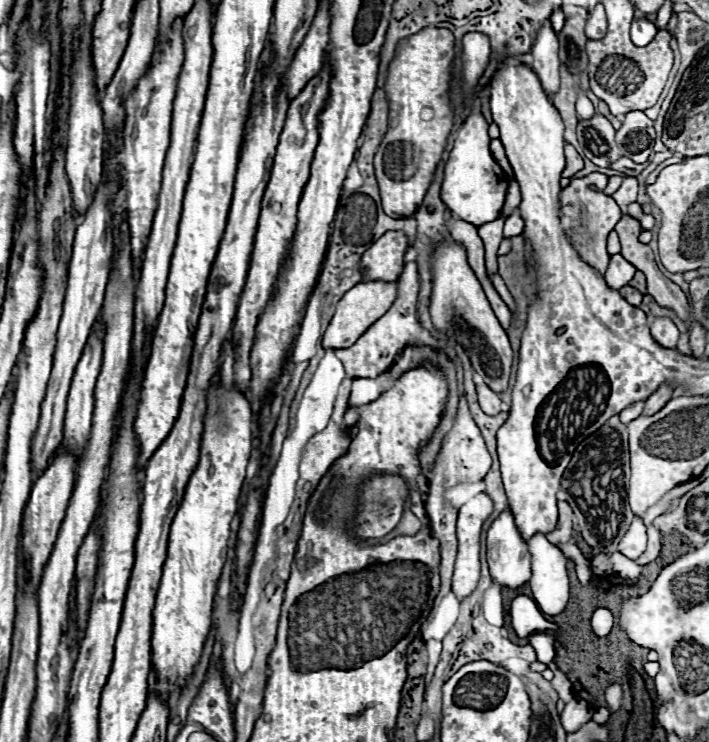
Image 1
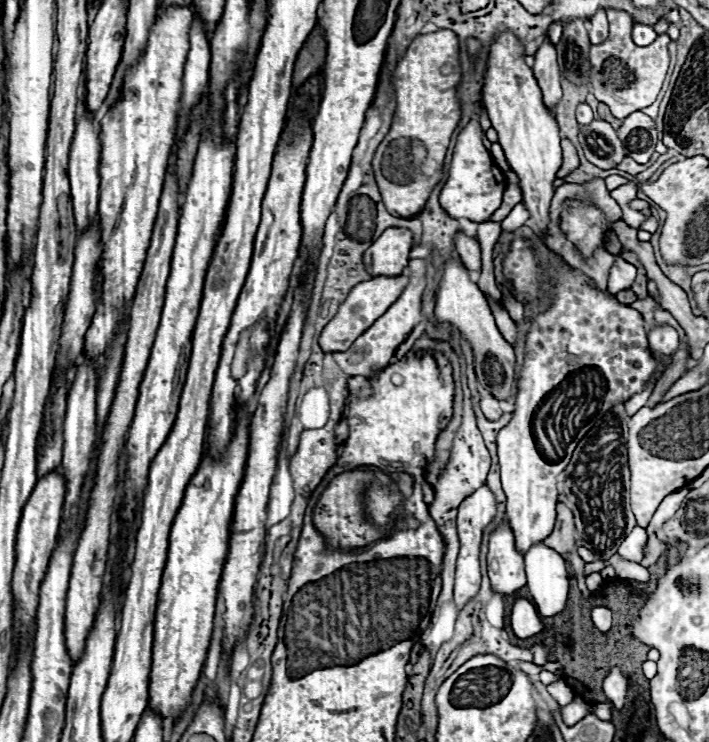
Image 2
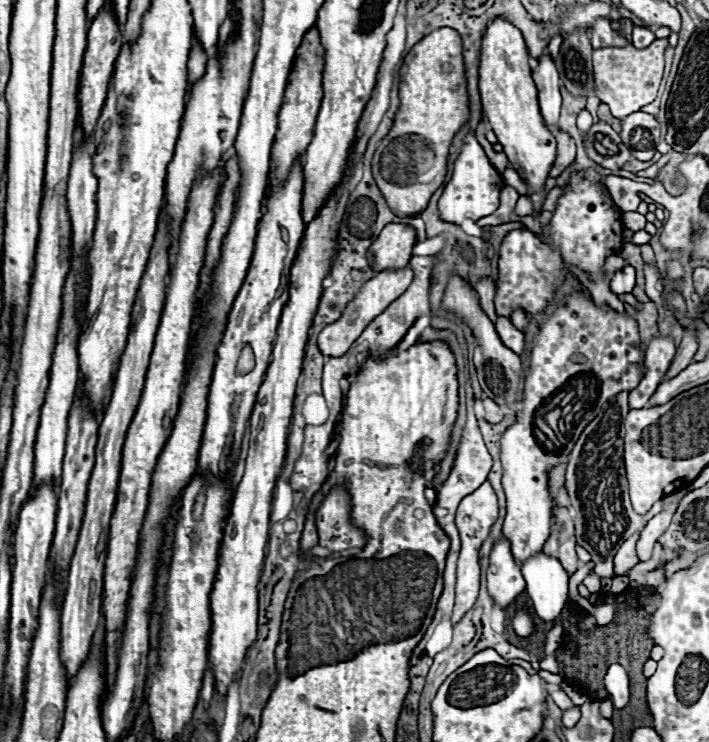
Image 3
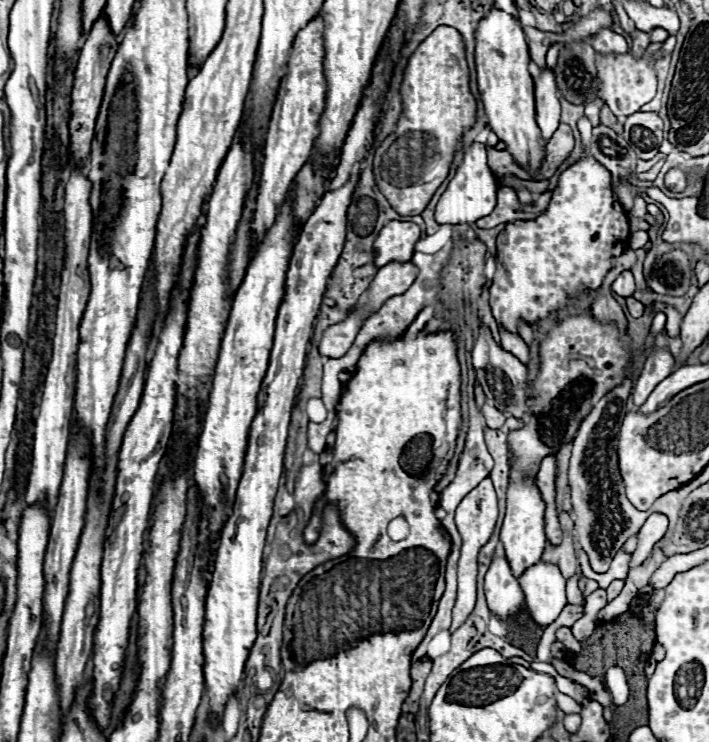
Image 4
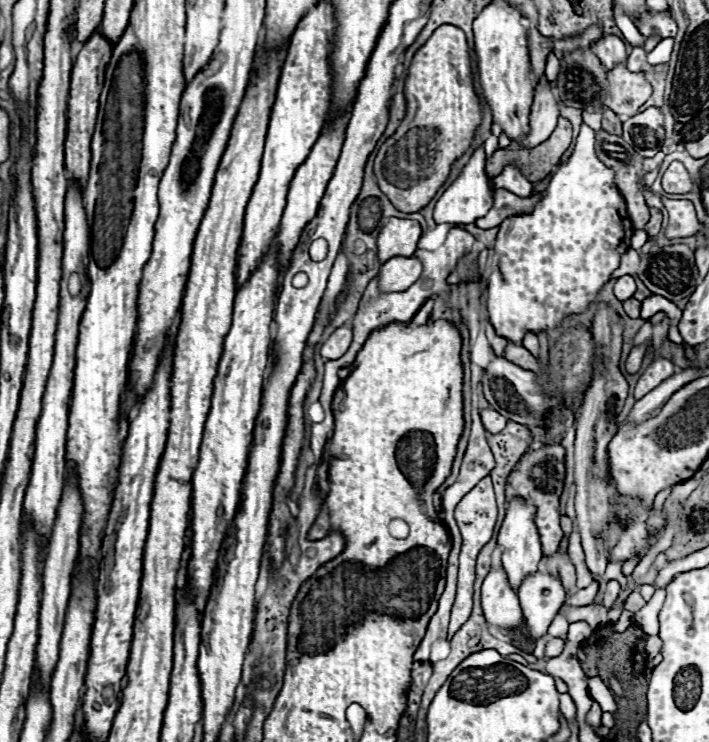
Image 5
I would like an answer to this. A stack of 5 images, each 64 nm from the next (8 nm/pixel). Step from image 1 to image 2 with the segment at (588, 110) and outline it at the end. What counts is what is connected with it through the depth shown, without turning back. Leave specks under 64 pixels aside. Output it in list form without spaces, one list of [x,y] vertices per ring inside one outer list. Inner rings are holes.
[[[586,102],[578,104],[578,108],[576,108],[576,118],[578,118],[578,124],[590,124],[590,122],[594,120],[592,108],[590,108]]]

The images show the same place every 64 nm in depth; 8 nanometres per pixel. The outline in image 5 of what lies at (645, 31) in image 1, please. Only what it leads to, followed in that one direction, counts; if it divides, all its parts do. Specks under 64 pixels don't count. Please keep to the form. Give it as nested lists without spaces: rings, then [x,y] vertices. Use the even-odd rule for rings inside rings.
[[[634,46],[632,48],[632,54],[628,56],[628,68],[634,70],[634,72],[640,72],[640,70],[650,72],[654,68],[654,66],[650,66],[646,62],[646,50],[644,50],[644,46]]]

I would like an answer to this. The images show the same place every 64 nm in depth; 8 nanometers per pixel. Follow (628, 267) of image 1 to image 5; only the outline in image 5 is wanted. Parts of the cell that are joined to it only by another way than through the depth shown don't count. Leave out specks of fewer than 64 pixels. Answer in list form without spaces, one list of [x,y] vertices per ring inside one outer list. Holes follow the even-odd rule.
[[[620,276],[614,284],[614,294],[618,300],[628,300],[632,298],[632,294],[636,292],[636,284],[634,284],[634,278],[632,276]]]

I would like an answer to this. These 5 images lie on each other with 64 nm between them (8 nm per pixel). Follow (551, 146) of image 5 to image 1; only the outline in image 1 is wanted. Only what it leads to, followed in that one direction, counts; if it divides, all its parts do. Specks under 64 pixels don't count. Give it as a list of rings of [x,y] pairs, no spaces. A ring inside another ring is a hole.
[[[566,144],[566,170],[562,172],[564,178],[572,178],[576,172],[580,172],[584,168],[584,160],[582,156],[574,150],[574,146]]]

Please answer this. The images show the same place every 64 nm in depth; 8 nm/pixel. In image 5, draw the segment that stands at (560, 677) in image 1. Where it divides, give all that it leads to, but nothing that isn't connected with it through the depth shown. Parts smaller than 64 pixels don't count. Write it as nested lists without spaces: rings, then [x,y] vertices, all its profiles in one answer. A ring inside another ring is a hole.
[[[568,693],[560,694],[559,696],[559,709],[566,720],[572,720],[576,716],[576,706]]]

